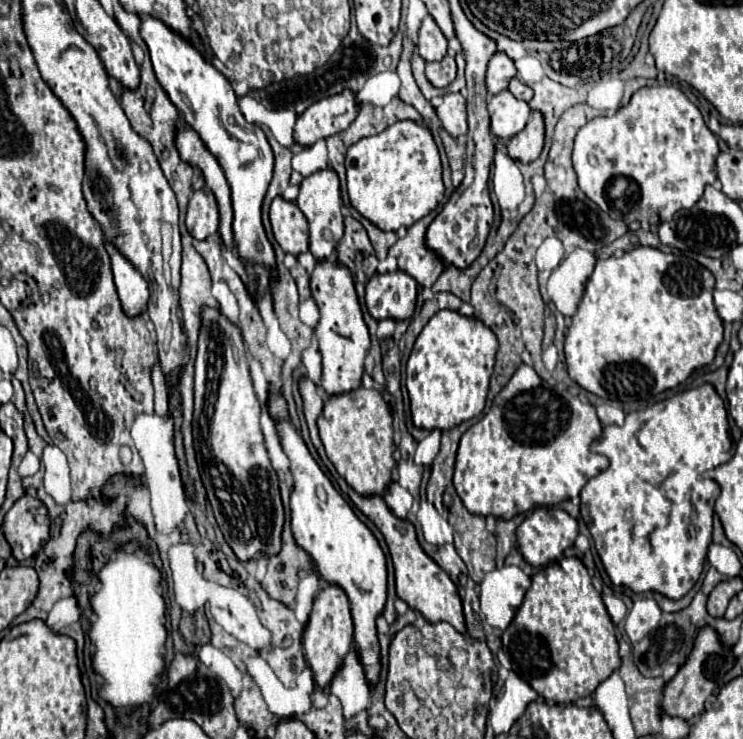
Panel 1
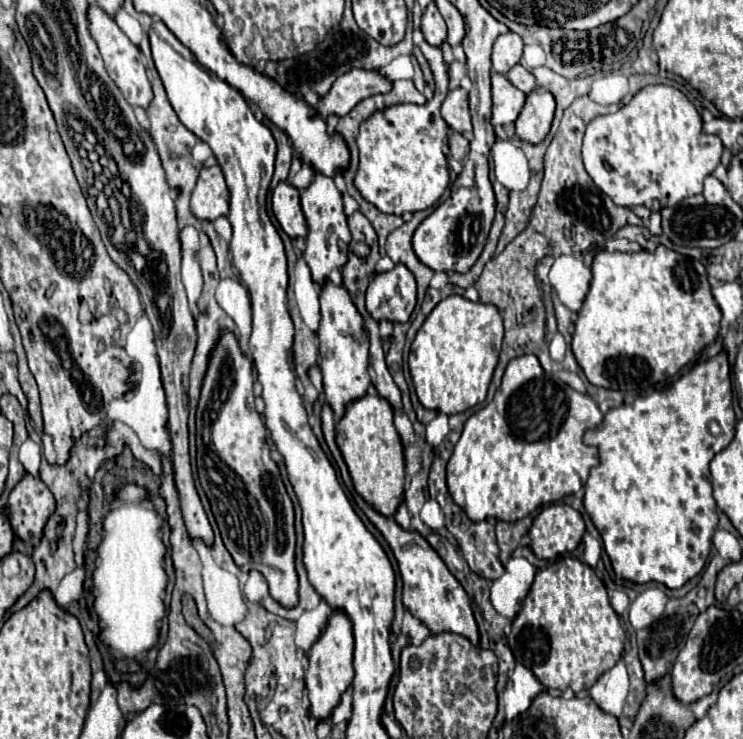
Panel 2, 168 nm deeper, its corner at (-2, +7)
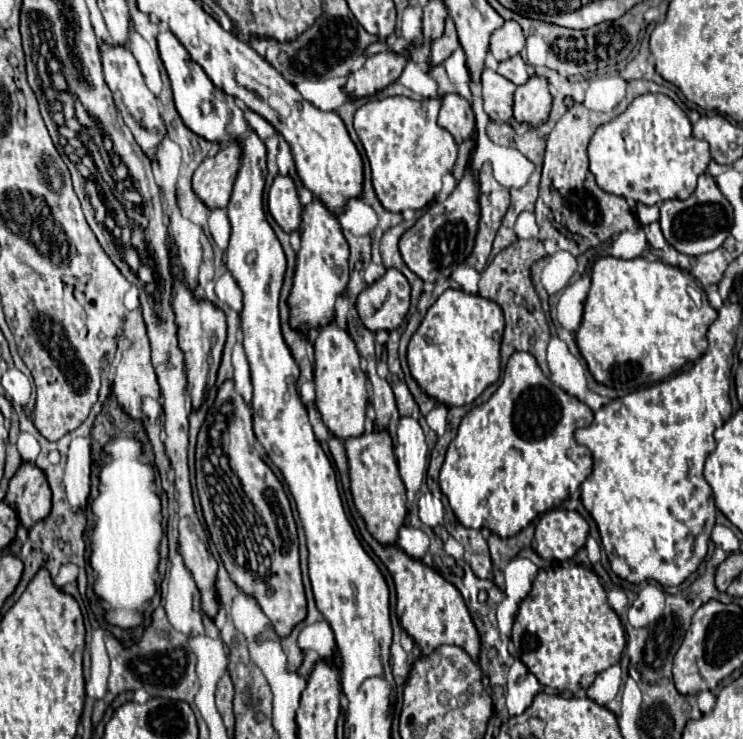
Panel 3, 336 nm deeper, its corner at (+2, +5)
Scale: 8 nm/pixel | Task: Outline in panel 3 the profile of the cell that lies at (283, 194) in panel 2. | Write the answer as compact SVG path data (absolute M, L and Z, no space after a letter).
M276 176L268 192L268 210L284 232L296 232L302 224L302 204L290 176Z

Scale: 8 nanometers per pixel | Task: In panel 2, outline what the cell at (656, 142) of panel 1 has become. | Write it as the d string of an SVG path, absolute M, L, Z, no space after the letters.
M646 86L614 114L594 118L584 134L582 158L594 184L618 206L644 204L654 212L702 192L702 182L720 164L722 142L702 134L702 118L674 86Z

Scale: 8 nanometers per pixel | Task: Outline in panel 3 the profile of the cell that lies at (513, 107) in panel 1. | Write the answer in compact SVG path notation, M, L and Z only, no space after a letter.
M494 70L482 72L482 98L484 112L494 122L508 122L512 118L512 98L516 86Z

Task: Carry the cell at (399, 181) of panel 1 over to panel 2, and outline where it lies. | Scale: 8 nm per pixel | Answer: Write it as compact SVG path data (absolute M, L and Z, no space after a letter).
M422 42L420 50L434 72L432 100L422 106L394 104L384 110L374 110L372 116L360 124L358 132L360 166L356 172L356 188L380 212L396 216L430 208L444 194L450 182L448 158L444 154L444 142L450 128L440 113L441 104L448 94L448 68L438 48Z

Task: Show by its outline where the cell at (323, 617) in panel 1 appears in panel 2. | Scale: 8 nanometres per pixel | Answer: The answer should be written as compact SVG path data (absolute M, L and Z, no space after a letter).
M334 610L326 630L318 638L318 642L308 652L308 670L306 670L306 688L310 698L310 714L316 720L328 718L334 706L340 702L346 688L352 684L354 668L352 668L352 650L354 650L354 636L352 624L342 610Z

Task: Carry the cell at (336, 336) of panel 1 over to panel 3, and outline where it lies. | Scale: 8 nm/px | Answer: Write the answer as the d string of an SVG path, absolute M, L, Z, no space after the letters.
M334 320L326 326L318 328L318 336L314 340L314 384L316 384L316 406L322 414L328 430L346 440L350 436L360 436L364 432L364 410L368 402L366 394L366 374L360 368L360 354L356 342L348 334L348 330L340 328Z

